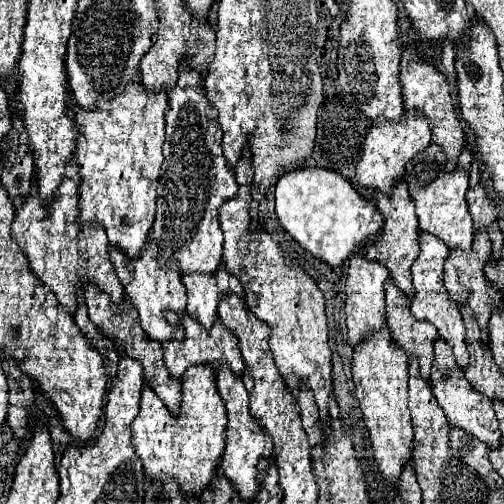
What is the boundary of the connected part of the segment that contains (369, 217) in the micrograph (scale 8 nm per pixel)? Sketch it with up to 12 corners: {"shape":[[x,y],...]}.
{"shape":[[341,174],[277,180],[281,226],[343,264],[383,216]]}

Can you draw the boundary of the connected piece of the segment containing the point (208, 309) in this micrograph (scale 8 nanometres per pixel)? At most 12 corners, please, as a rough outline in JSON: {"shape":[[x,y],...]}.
{"shape":[[183,274],[187,314],[205,328],[217,318],[215,274]]}

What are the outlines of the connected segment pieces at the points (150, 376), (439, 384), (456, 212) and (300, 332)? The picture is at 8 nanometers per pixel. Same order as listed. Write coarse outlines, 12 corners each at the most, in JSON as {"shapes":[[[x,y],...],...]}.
{"shapes":[[[87,284],[91,322],[143,364],[145,382],[173,414],[181,382],[165,368],[161,344],[141,330],[131,300],[111,302]],[[435,338],[433,394],[449,424],[497,448],[493,402]],[[437,142],[405,168],[419,230],[469,250],[469,172]],[[251,154],[219,208],[223,264],[269,324],[285,384],[329,416],[331,350],[315,280],[253,228]]]}

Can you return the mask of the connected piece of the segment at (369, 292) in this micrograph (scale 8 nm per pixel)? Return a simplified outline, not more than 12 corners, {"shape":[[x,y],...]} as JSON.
{"shape":[[353,254],[347,266],[349,344],[385,322],[385,264]]}

